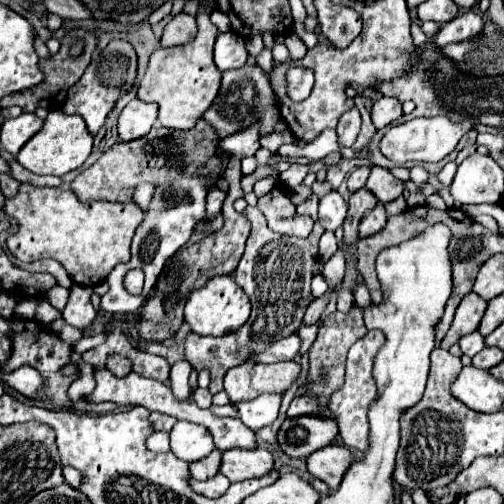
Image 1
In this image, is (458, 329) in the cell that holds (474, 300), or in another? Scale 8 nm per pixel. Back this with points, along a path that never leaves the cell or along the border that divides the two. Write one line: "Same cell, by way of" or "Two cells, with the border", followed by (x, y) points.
Same cell, by way of (463, 315)

